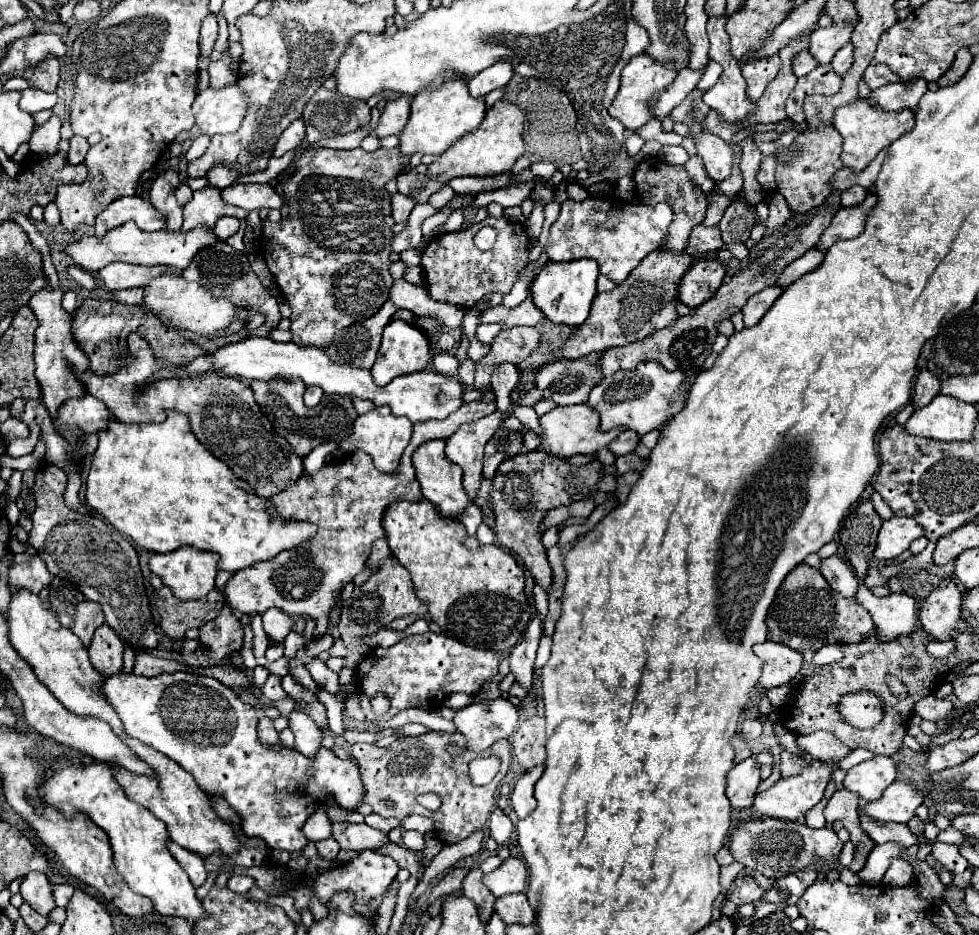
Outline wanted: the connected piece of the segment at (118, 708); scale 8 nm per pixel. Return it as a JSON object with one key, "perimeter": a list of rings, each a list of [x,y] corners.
{"perimeter":[[[116,673],[104,677],[100,693],[106,697],[110,707],[118,713],[128,737],[158,749],[180,767],[192,773],[198,787],[208,797],[222,797],[240,815],[242,831],[246,837],[262,839],[270,849],[298,851],[304,849],[306,837],[302,835],[304,821],[326,801],[334,801],[344,809],[356,809],[362,803],[364,787],[356,761],[340,759],[330,749],[320,747],[316,757],[304,757],[296,749],[288,747],[264,747],[258,740],[256,709],[242,703],[234,691],[214,677],[194,673],[162,673],[156,677],[142,677],[136,673]]]}

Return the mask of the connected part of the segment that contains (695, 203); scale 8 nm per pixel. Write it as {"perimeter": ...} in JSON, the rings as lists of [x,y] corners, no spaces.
{"perimeter":[[[654,159],[650,163],[640,163],[640,167],[634,173],[634,183],[636,183],[636,195],[642,203],[654,205],[658,201],[666,201],[670,203],[672,211],[674,211],[674,225],[670,225],[670,233],[668,233],[668,241],[664,247],[674,249],[674,251],[682,251],[688,243],[690,231],[700,225],[704,221],[706,215],[706,195],[702,193],[702,189],[698,185],[692,183],[692,179],[686,173],[684,165],[670,165],[662,159]]]}

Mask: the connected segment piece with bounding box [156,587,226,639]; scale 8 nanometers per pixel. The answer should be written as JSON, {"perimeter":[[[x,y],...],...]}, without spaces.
{"perimeter":[[[168,587],[156,591],[160,627],[172,639],[182,639],[188,629],[210,623],[218,617],[224,603],[224,595],[218,589],[210,591],[210,597],[204,597],[202,601],[180,601]]]}

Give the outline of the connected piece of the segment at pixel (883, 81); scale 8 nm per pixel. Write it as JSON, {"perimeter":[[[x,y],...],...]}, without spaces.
{"perimeter":[[[870,65],[864,73],[864,81],[868,83],[870,89],[878,89],[878,87],[888,85],[888,83],[898,83],[900,77],[894,75],[888,65]]]}

